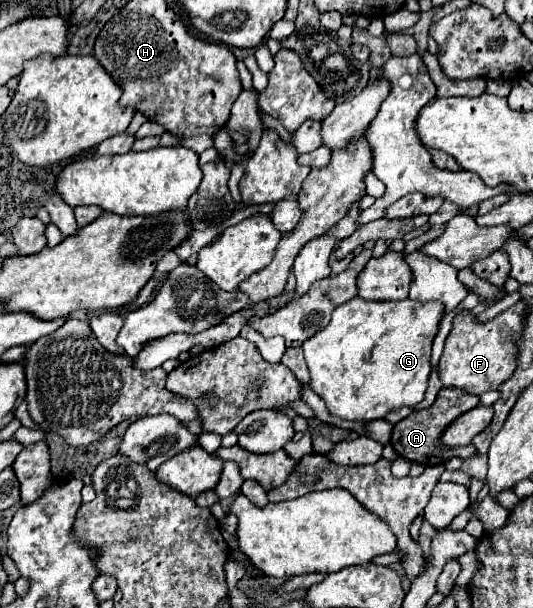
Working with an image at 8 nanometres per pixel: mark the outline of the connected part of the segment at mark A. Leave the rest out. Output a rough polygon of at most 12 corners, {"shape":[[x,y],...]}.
{"shape":[[442,388],[436,402],[394,426],[390,444],[418,464],[476,456],[440,444],[442,430],[478,396]]}

